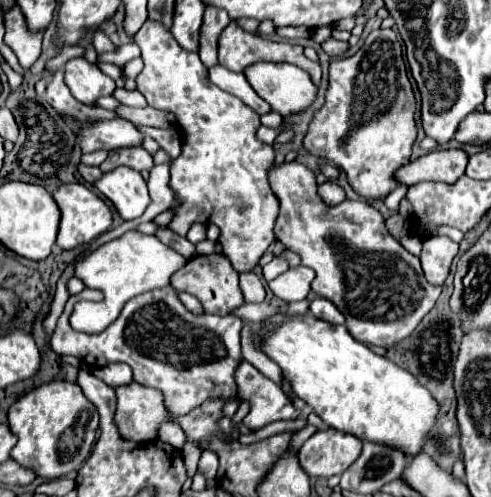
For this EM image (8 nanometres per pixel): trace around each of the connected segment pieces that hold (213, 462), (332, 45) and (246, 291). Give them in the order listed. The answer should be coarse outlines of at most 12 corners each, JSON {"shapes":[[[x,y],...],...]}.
{"shapes":[[[204,451],[198,471],[206,479],[216,479],[218,459]],[[330,39],[322,43],[328,55],[342,55],[348,51],[346,41]],[[254,273],[239,274],[239,285],[248,303],[262,301],[262,281]]]}

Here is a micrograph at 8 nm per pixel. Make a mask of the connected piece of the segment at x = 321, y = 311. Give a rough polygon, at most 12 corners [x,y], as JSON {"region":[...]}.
{"region":[[324,297],[310,303],[310,313],[332,325],[344,325],[344,315]]}

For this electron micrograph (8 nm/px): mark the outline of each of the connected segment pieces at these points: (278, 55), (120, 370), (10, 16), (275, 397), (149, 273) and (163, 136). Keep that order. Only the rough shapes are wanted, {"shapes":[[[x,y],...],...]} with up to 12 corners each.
{"shapes":[[[232,21],[220,37],[220,65],[242,73],[258,61],[300,63],[322,81],[322,67],[300,45],[246,33]],[[126,363],[90,369],[110,387],[128,385],[132,369]],[[18,5],[4,15],[6,45],[28,71],[40,57],[42,33],[28,33]],[[248,361],[236,369],[236,395],[250,403],[248,429],[300,417],[284,391]],[[128,231],[74,263],[74,277],[122,305],[170,283],[188,261]],[[136,125],[152,137],[172,159],[180,153],[176,129]]]}

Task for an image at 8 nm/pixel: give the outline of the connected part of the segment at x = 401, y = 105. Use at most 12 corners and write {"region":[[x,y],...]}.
{"region":[[372,31],[330,65],[304,149],[386,197],[416,99],[400,41]]}

